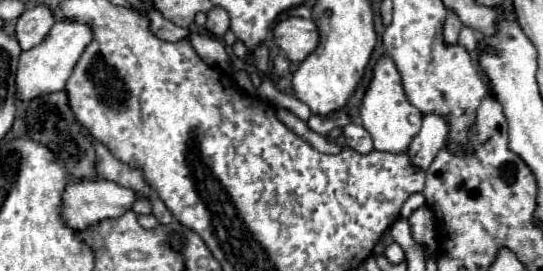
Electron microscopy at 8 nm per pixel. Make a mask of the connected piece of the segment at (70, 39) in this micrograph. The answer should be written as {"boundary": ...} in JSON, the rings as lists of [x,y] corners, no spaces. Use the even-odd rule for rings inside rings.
{"boundary":[[[56,21],[44,41],[30,51],[22,51],[18,73],[16,73],[16,97],[20,101],[32,101],[46,93],[62,91],[78,57],[82,55],[84,47],[92,41],[92,31],[88,25],[72,23],[72,21]]]}

